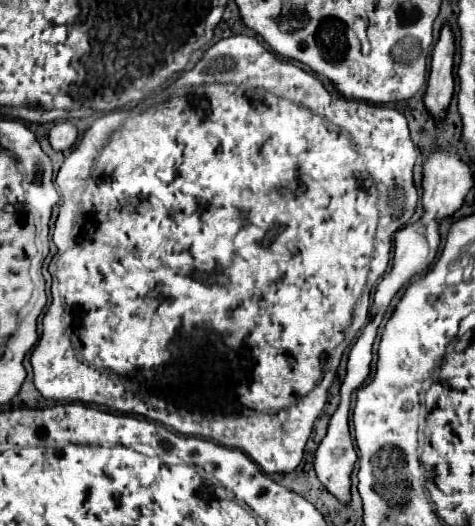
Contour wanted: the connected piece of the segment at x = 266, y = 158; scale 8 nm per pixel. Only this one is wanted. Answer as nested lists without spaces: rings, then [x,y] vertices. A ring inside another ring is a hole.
[[[259,33],[258,40],[263,42],[259,43],[255,37],[235,35],[235,37],[229,37],[229,39],[221,39],[221,41],[217,41],[213,47],[209,47],[209,49],[205,51],[203,59],[201,59],[191,71],[183,73],[183,75],[175,82],[171,83],[169,87],[165,87],[165,89],[161,91],[163,95],[153,95],[153,97],[145,99],[141,105],[137,105],[137,107],[133,107],[133,109],[127,109],[129,113],[121,109],[121,111],[113,111],[113,113],[109,113],[109,115],[99,117],[99,119],[85,131],[81,143],[77,145],[77,149],[65,159],[63,167],[61,167],[59,173],[57,173],[57,187],[59,187],[59,195],[61,195],[59,217],[57,217],[57,221],[55,221],[55,231],[53,231],[53,241],[55,241],[55,245],[57,245],[57,253],[53,256],[48,268],[52,276],[51,296],[53,298],[53,303],[51,303],[51,307],[47,309],[47,313],[45,313],[45,317],[43,317],[43,333],[41,333],[39,345],[37,345],[37,347],[33,349],[33,353],[31,353],[31,365],[33,365],[33,373],[35,373],[35,387],[37,387],[37,391],[43,395],[43,399],[47,399],[47,401],[97,403],[97,405],[111,407],[111,409],[115,409],[115,411],[119,411],[119,413],[127,413],[127,415],[143,415],[143,417],[147,417],[147,419],[151,419],[151,421],[163,423],[165,427],[173,429],[175,433],[181,433],[181,435],[193,435],[193,437],[203,437],[203,439],[211,439],[211,441],[215,441],[215,443],[219,443],[219,445],[223,445],[223,447],[231,447],[229,448],[229,457],[235,457],[235,451],[240,451],[237,449],[241,449],[241,451],[243,451],[247,457],[251,457],[251,459],[253,459],[265,473],[287,473],[287,471],[293,471],[293,469],[301,463],[301,459],[303,459],[305,443],[307,443],[307,439],[309,439],[309,435],[311,435],[311,431],[313,431],[313,423],[315,423],[315,419],[319,417],[319,413],[321,413],[323,407],[325,407],[325,401],[327,401],[327,389],[329,389],[331,381],[335,379],[337,365],[340,364],[343,352],[349,345],[351,345],[351,343],[353,343],[355,335],[357,335],[368,323],[368,308],[370,305],[371,291],[383,278],[383,275],[388,269],[391,239],[395,237],[395,233],[397,233],[397,231],[411,219],[411,215],[415,213],[415,207],[417,207],[417,201],[419,201],[417,189],[415,189],[415,185],[413,185],[413,165],[415,165],[415,157],[417,157],[417,153],[415,153],[413,141],[411,141],[411,137],[409,137],[407,119],[405,119],[405,115],[401,115],[397,109],[387,107],[387,105],[373,105],[373,103],[365,103],[363,99],[349,99],[349,97],[341,97],[341,95],[337,95],[337,93],[331,93],[331,91],[327,91],[327,87],[325,87],[317,77],[311,75],[311,67],[309,67],[309,65],[305,65],[305,63],[301,63],[301,61],[297,61],[297,59],[287,59],[287,57],[279,55],[279,53],[277,53],[277,51],[275,51],[275,49],[273,49],[273,47],[259,35]],[[305,81],[309,83],[307,87],[293,87],[295,83],[297,83],[297,85],[303,85]],[[237,85],[263,87],[263,89],[267,89],[267,91],[275,91],[275,87],[277,87],[277,89],[281,89],[281,91],[275,91],[275,93],[281,93],[281,95],[293,95],[293,93],[289,93],[289,91],[293,89],[293,91],[299,91],[297,95],[293,95],[293,101],[297,101],[297,103],[301,103],[301,105],[305,105],[305,107],[301,107],[301,105],[297,105],[297,103],[291,103],[291,101],[287,101],[287,99],[271,99],[269,105],[265,105],[265,101],[255,99],[255,97],[249,97],[247,91],[241,89],[241,87],[237,87]],[[307,107],[309,107],[311,111],[319,113],[321,117],[315,115],[315,113],[311,113]],[[323,115],[327,115],[327,119],[331,117],[331,121],[333,121],[335,125],[343,127],[343,129],[339,129],[339,127],[331,125],[329,121],[325,121]]]

